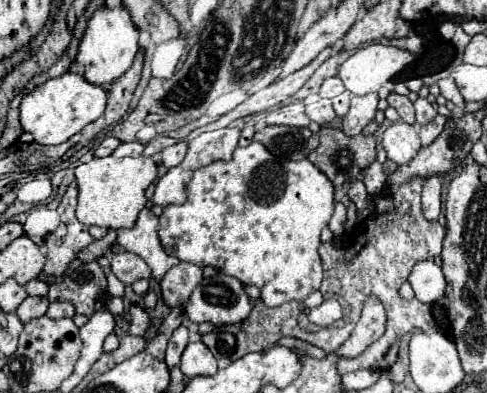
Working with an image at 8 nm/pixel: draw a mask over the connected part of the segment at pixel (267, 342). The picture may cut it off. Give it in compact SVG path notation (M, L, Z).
M256 301L248 319L242 323L242 329L236 335L238 345L232 359L240 359L254 351L266 351L274 347L276 341L284 335L294 335L320 347L320 333L302 331L296 323L296 317L292 317L300 311L300 307L296 305L298 303L284 303L280 307L270 309L262 301Z

